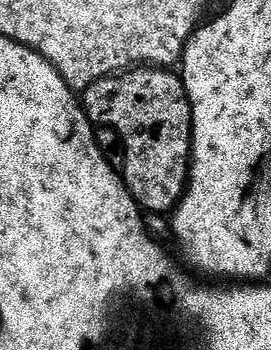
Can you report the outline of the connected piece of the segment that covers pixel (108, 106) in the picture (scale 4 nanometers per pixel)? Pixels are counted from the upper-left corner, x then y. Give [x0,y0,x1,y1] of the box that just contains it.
[84,67,194,214]

